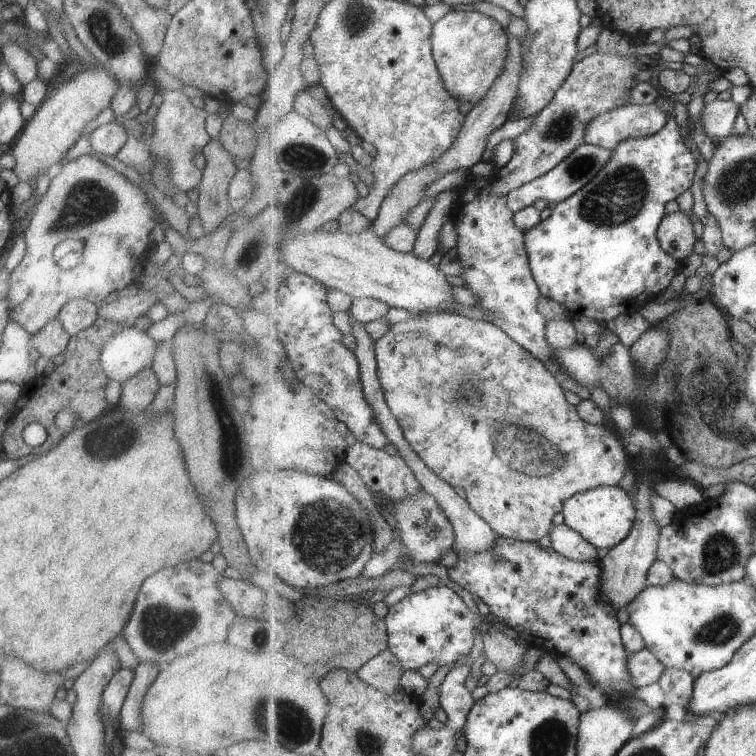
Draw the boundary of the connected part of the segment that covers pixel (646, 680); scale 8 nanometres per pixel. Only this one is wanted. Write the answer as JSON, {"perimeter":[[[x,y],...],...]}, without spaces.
{"perimeter":[[[645,647],[641,652],[629,655],[627,662],[629,674],[631,674],[631,684],[633,686],[649,686],[654,682],[659,682],[661,676],[665,674],[667,667],[653,654],[649,648]]]}

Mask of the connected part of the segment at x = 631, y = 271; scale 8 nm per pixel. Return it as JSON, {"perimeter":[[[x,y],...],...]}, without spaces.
{"perimeter":[[[657,83],[655,84],[655,89],[659,96],[653,103],[657,104],[657,106],[661,106],[661,108],[667,112],[667,116],[671,117],[671,120],[668,120],[667,124],[665,124],[657,134],[653,134],[653,136],[629,138],[629,140],[618,144],[613,149],[613,156],[611,156],[611,160],[607,162],[607,166],[605,166],[591,182],[588,182],[581,190],[578,190],[573,196],[567,198],[567,200],[564,200],[558,205],[553,205],[552,213],[547,219],[541,221],[535,228],[526,231],[526,246],[530,256],[530,265],[542,295],[553,298],[555,302],[563,304],[572,319],[586,316],[587,318],[597,320],[600,324],[612,324],[615,320],[625,315],[631,315],[641,310],[642,304],[653,300],[670,286],[671,282],[673,282],[673,278],[677,276],[677,273],[681,269],[681,263],[675,260],[674,256],[667,254],[663,250],[662,244],[659,242],[658,230],[662,220],[665,218],[665,214],[667,214],[667,212],[665,212],[667,202],[675,200],[675,198],[689,191],[689,188],[693,186],[693,178],[695,178],[695,170],[697,170],[697,158],[693,156],[693,150],[685,146],[683,138],[681,138],[681,132],[679,132],[679,124],[675,122],[675,118],[671,113],[674,104],[668,98],[673,92],[665,90]]]}

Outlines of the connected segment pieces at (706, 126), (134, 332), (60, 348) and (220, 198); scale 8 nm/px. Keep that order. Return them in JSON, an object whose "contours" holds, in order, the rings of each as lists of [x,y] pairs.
{"contours":[[[[715,99],[709,102],[703,108],[703,116],[701,116],[701,124],[703,130],[712,140],[719,140],[733,136],[733,126],[735,120],[739,116],[740,106],[733,101],[723,101]]],[[[134,326],[123,327],[101,348],[99,362],[109,380],[122,383],[144,368],[152,368],[157,341]]],[[[54,318],[31,335],[30,346],[35,348],[40,356],[53,358],[65,350],[69,337],[59,319]]],[[[210,138],[202,148],[205,160],[199,180],[197,208],[202,231],[206,235],[215,230],[231,210],[228,206],[227,187],[235,176],[236,166],[220,140]]]]}

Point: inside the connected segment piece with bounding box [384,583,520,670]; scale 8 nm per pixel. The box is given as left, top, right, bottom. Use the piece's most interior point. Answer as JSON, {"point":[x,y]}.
{"point":[436,624]}

